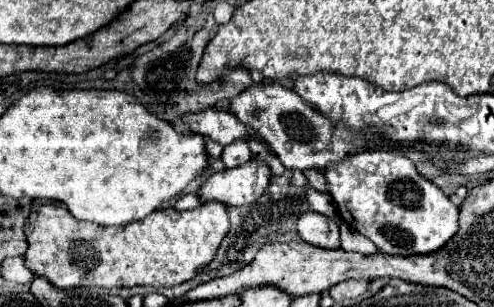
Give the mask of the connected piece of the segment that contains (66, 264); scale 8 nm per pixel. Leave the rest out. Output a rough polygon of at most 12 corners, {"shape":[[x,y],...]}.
{"shape":[[35,203],[25,265],[59,289],[173,287],[213,261],[227,207],[121,227]]}

